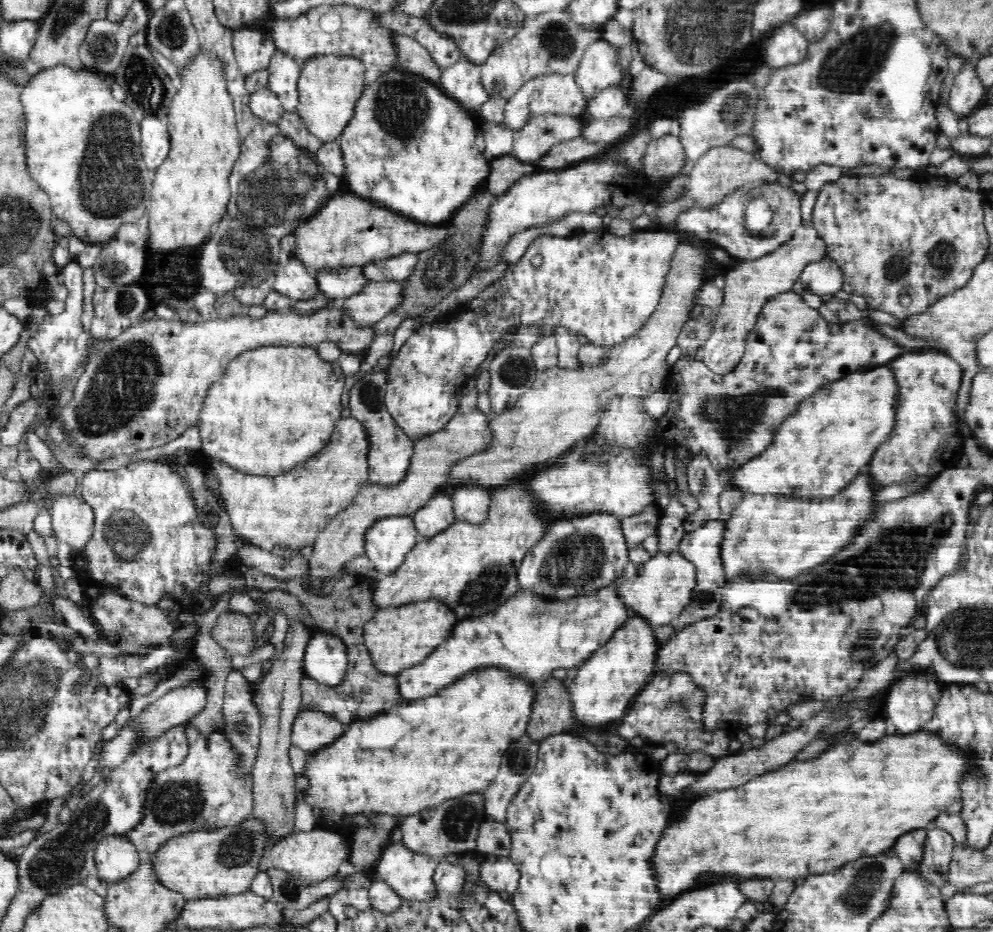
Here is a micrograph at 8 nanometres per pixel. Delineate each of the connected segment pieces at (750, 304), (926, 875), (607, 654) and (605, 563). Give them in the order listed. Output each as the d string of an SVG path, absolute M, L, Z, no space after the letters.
M813 218L808 224L801 224L791 240L780 244L772 252L757 259L742 260L733 269L725 269L724 304L718 310L714 332L703 350L703 361L718 374L732 372L743 356L744 336L756 322L765 302L775 295L791 292L804 267L826 254L826 241L820 237L820 230L816 229Z
M931 826L924 838L920 860L904 868L904 870L942 887L948 878L949 864L953 848L956 845L957 842L952 833L943 828Z
M638 609L630 610L626 620L614 630L610 641L606 641L606 644L578 669L578 675L571 687L568 687L579 723L586 727L603 729L605 725L622 719L637 694L646 688L646 684L656 675L656 659L661 648L651 621Z
M615 515L570 516L556 520L544 538L528 549L516 572L516 590L546 601L570 600L621 579L631 569L629 548Z

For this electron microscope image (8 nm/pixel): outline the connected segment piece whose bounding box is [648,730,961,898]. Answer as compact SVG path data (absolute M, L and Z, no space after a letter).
M922 730L918 734L908 734L908 736L883 736L873 743L853 739L847 743L834 745L825 753L815 759L800 760L795 758L779 767L776 771L768 771L764 775L756 776L744 786L738 788L722 789L708 793L688 804L676 820L670 820L664 824L660 836L657 837L656 844L653 845L652 852L648 856L648 870L652 875L653 886L656 887L658 898L676 898L683 896L687 892L706 887L714 883L722 883L734 880L736 883L742 881L778 880L794 882L797 878L806 878L808 875L821 875L852 862L864 856L872 856L876 852L882 852L884 848L890 848L894 840L904 834L906 830L920 828L920 826L931 825L930 820L934 820L936 812L947 810L956 812L960 810L960 795L956 796L956 772L961 772L961 762L958 755L948 752L946 747L941 746L940 739L936 736L924 736Z

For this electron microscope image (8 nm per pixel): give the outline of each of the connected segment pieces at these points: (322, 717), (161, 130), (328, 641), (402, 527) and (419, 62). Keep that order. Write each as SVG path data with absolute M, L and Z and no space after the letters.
M300 712L294 721L291 744L308 756L318 755L343 738L346 726L324 712Z
M144 114L140 120L141 152L150 172L154 173L166 159L170 139L166 120L156 115Z
M315 631L305 649L303 672L324 686L336 687L345 680L349 660L348 647L340 638Z
M377 517L364 530L364 554L371 569L381 576L395 573L405 556L417 543L419 535L413 517Z
M390 31L390 41L396 53L395 69L420 75L422 78L436 83L441 70L432 62L429 52L414 39Z

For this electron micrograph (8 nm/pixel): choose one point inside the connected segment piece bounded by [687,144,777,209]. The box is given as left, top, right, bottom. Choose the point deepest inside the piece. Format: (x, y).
(722, 170)

